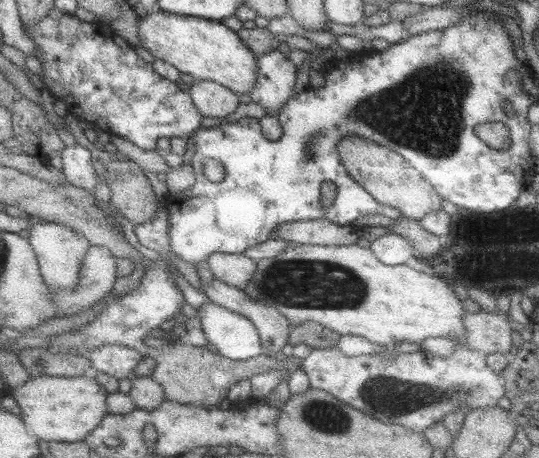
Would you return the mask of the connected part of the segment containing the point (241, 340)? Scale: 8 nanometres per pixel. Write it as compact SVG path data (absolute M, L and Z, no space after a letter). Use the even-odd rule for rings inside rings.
M215 303L202 305L198 310L203 333L221 356L246 361L266 352L250 318Z

